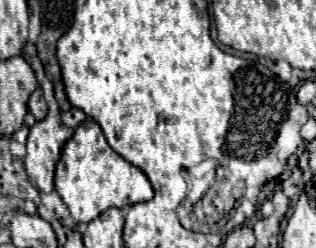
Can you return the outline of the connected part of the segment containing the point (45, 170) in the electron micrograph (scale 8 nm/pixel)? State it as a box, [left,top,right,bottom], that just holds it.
[24,41,72,193]

